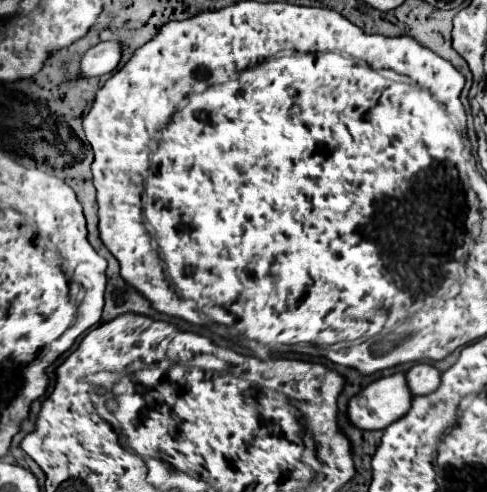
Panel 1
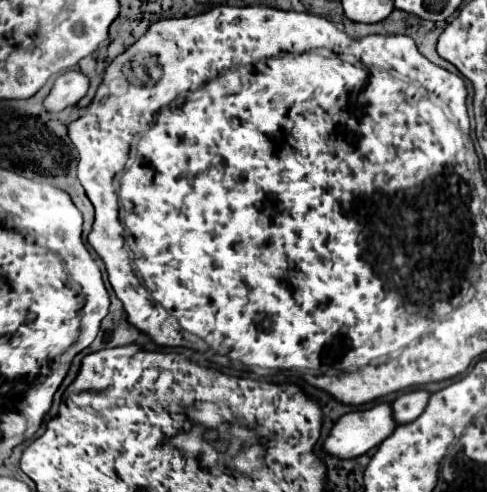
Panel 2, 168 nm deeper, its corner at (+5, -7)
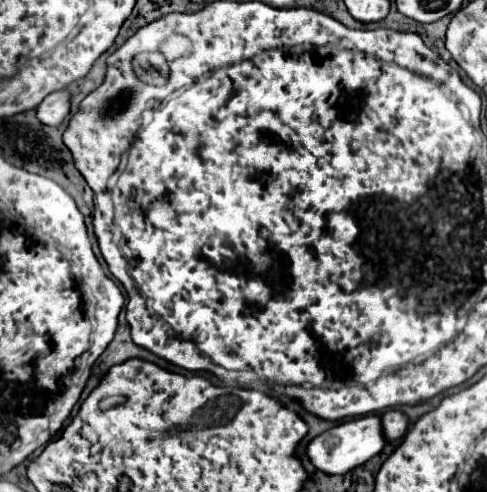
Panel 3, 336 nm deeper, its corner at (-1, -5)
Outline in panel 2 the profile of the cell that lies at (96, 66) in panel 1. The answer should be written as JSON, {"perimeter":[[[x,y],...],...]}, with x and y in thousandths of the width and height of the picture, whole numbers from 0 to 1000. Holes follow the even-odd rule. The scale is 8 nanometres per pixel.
{"perimeter":[[[136,144],[119,152],[107,185],[90,201],[90,222],[99,230],[123,230],[127,222],[156,213],[181,185],[181,157],[164,144]]]}

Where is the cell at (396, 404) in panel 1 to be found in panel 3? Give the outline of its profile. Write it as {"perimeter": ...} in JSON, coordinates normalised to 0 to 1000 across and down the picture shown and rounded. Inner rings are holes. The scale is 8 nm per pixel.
{"perimeter":[[[752,843],[752,848],[731,848],[723,856],[686,864],[682,872],[665,876],[632,904],[628,925],[657,957],[665,957],[674,965],[702,965],[702,961],[715,961],[719,953],[752,941],[768,925],[776,925],[789,904],[793,904],[793,892],[784,888],[780,843]]]}

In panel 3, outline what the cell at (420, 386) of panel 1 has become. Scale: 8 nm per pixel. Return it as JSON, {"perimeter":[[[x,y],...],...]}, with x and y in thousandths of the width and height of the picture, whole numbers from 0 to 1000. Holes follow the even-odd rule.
{"perimeter":[[[797,831],[793,839],[784,839],[784,868],[797,896],[821,892],[838,872],[838,843],[821,831]]]}

